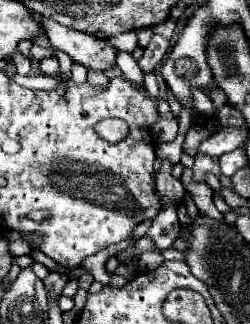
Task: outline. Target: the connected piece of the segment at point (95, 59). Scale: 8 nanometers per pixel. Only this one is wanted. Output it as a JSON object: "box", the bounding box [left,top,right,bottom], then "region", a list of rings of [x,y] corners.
{"box":[40,17,116,71],"region":[[[42,17],[40,25],[46,29],[50,43],[66,51],[76,63],[82,63],[88,69],[106,71],[116,63],[116,49],[104,39],[94,39],[82,31],[74,31],[50,17]]]}

